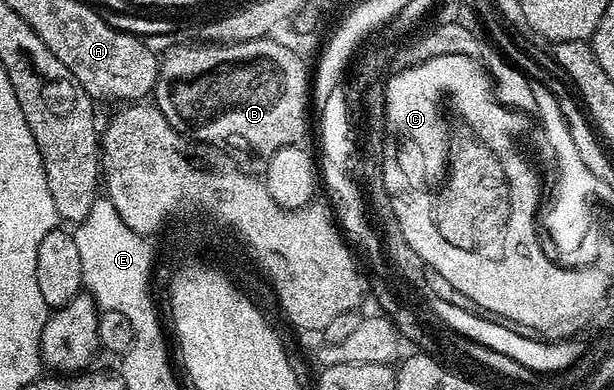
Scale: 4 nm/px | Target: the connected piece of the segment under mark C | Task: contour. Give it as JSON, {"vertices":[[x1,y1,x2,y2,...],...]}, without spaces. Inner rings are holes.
{"vertices":[[441,56,440,58,432,58,431,60,425,60,422,64,412,64,410,68,404,69,402,72,397,72,394,75,390,76,389,79,385,81,386,83,386,130,385,130,385,144,383,146,383,166,382,166,382,185,381,191,386,191,386,196,390,199,390,208,394,211,394,220,398,223,398,228,402,231,401,239,406,242,408,246,412,248,420,256,426,265,427,269,433,274,439,275,443,278,446,278,448,282,452,284,456,290,467,295,468,298,472,298,473,302,476,302,477,305,482,306,485,311,490,311,492,314,500,315,503,318,503,321,509,322,511,325,521,327,523,324,531,324,532,327,541,328,544,332,549,333,565,333,570,332,571,324,573,323,573,319,576,313,579,313,588,306,588,302,586,300,572,300,572,298,576,298,576,292,572,290,572,288,568,288,568,286,572,286,572,282,576,282,576,266,566,266,566,268,561,268,558,264,553,264,552,261,546,257,546,252,542,249,542,244,538,241,538,232,534,229,534,222,536,226,536,217,540,212,540,204,538,206,538,199,543,199,544,192,542,194,541,190,538,189,538,176,534,173,534,168,529,164,528,161,522,157,522,152,520,149,514,145,514,136,518,136,522,131,526,128,526,120,527,117,523,115,523,113,513,109,506,107,497,99,495,93,492,91,492,81,484,71,481,64,478,63,477,60,473,60,470,56]]}

